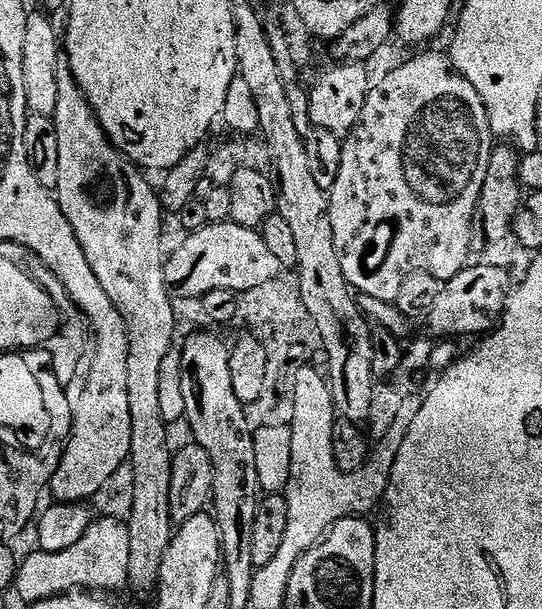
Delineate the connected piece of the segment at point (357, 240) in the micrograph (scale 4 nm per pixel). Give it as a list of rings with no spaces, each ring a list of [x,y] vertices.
[[[425,52],[422,56],[413,56],[406,64],[391,69],[378,84],[376,81],[370,87],[363,102],[363,114],[359,114],[359,122],[355,122],[348,136],[344,137],[341,145],[343,162],[339,162],[339,178],[335,178],[335,186],[329,192],[329,217],[331,231],[335,233],[335,250],[339,254],[339,266],[343,266],[343,274],[354,293],[369,294],[393,304],[399,294],[399,286],[403,286],[403,276],[412,272],[422,272],[444,282],[455,278],[455,274],[467,267],[471,260],[471,218],[475,214],[483,182],[487,178],[487,166],[491,162],[494,147],[495,137],[489,125],[487,110],[483,106],[483,98],[479,98],[471,82],[467,82],[453,71],[448,55]]]

